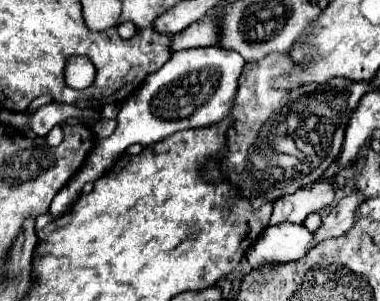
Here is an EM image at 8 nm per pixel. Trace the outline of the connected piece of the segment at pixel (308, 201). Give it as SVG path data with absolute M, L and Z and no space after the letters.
M324 180L316 182L314 188L310 190L298 190L298 194L290 194L274 202L270 224L280 224L280 222L302 224L308 214L318 212L320 208L332 204L332 200L334 200L332 184Z

